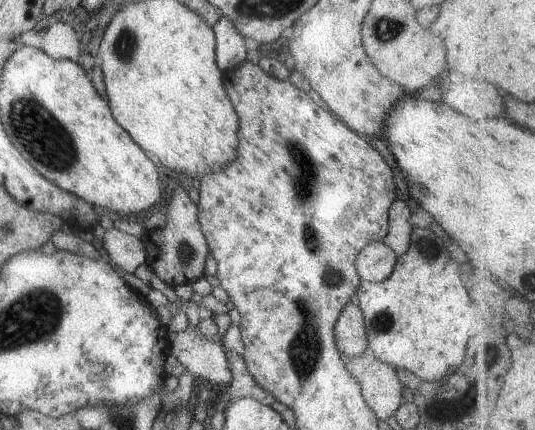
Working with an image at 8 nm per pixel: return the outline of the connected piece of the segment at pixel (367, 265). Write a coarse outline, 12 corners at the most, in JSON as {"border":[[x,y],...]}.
{"border":[[383,240],[355,258],[362,281],[379,283],[398,255]]}

